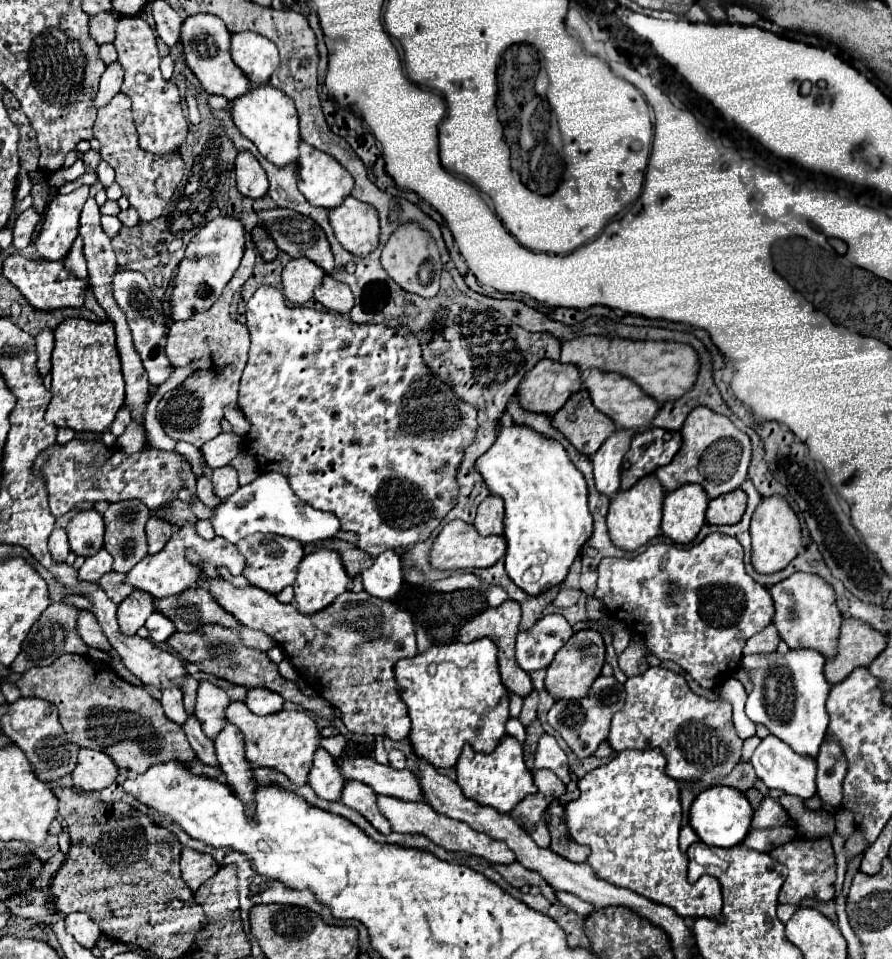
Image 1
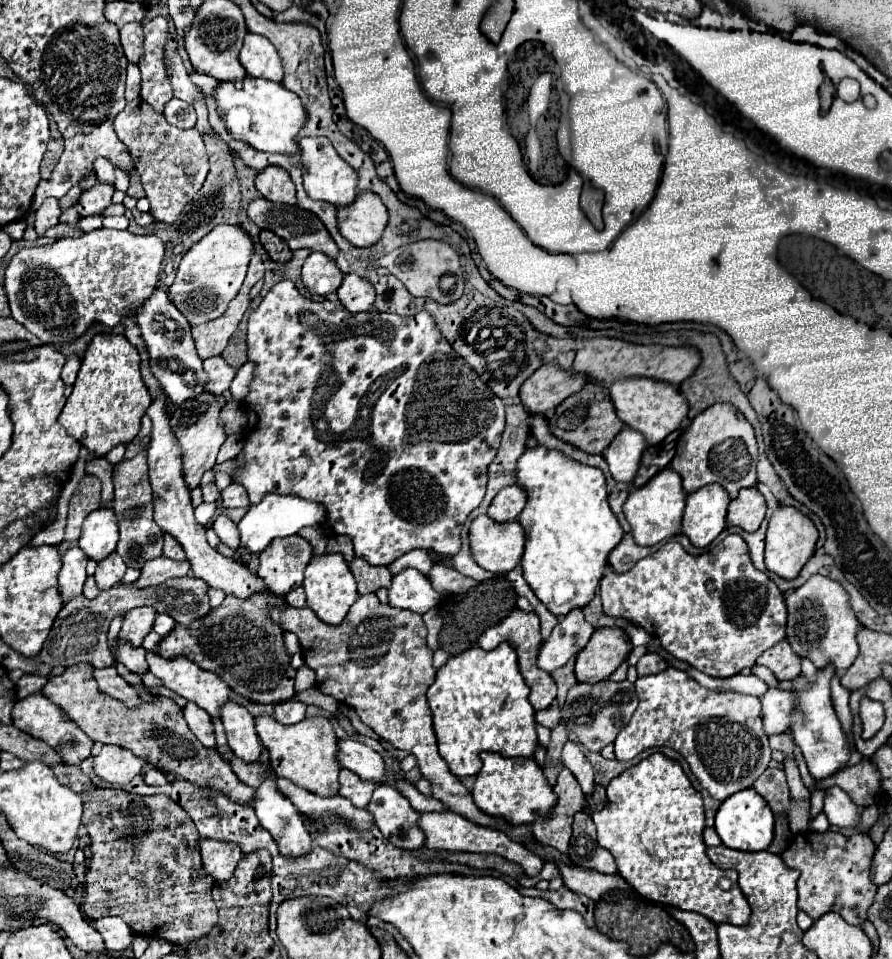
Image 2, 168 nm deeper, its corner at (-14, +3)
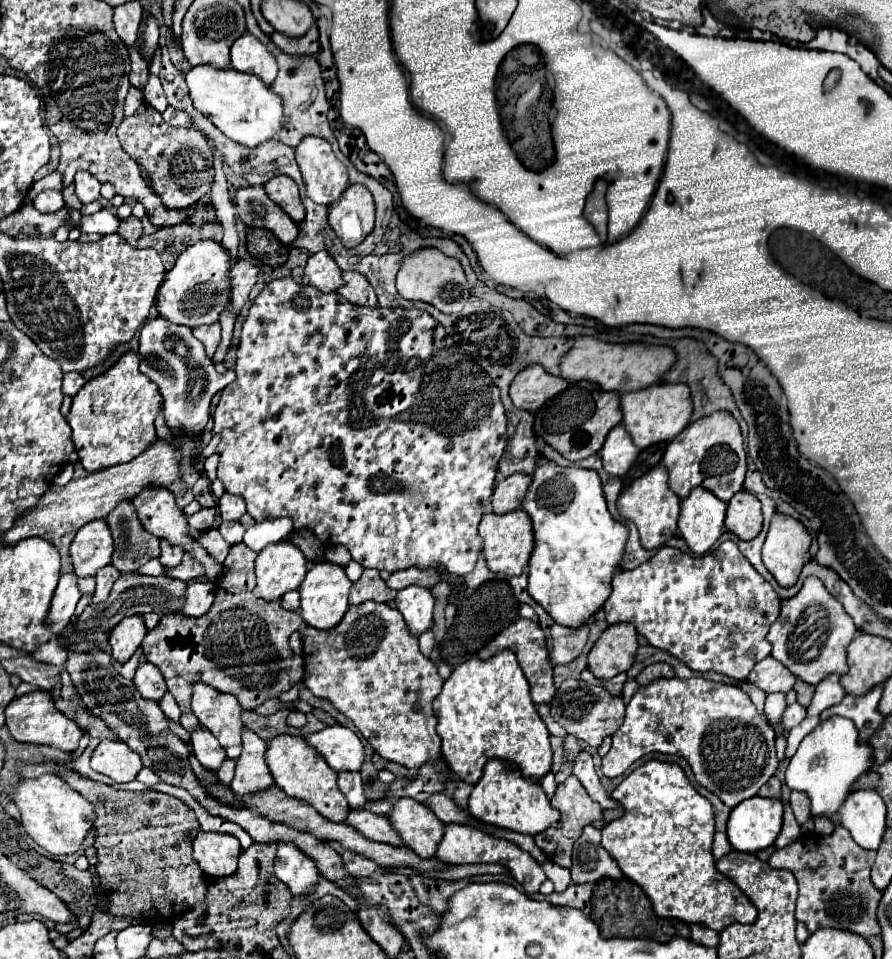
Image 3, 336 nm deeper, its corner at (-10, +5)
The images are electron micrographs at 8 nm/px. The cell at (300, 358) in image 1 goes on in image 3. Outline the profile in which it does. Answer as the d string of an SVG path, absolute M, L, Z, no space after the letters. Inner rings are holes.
M289 276L277 278L263 288L249 308L237 348L235 374L235 382L223 390L213 416L213 434L221 436L215 450L221 458L217 478L229 494L241 496L247 502L247 514L253 520L263 522L287 516L293 520L293 530L309 528L323 544L329 540L347 546L353 560L365 568L397 572L417 566L421 570L445 570L455 576L473 572L479 552L483 550L477 526L485 514L485 506L491 502L497 464L507 444L507 416L499 400L499 388L493 384L491 376L479 366L479 362L475 362L475 358L455 344L429 312L417 308L359 308L337 292L325 294L313 286L297 284Z

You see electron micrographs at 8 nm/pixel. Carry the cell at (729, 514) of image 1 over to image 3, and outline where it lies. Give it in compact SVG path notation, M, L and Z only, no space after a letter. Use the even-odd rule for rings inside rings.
M741 490L729 500L725 528L739 540L753 540L761 532L761 522L761 502L753 494Z

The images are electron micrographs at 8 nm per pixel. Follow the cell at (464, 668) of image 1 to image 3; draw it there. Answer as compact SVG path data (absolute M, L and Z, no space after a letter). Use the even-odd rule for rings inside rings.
M503 650L495 654L489 660L479 660L473 656L471 660L463 662L453 670L453 674L445 680L443 692L435 698L433 702L435 714L437 714L437 734L441 736L441 754L449 768L467 784L477 784L477 780L483 774L483 766L487 760L503 760L503 762L513 762L523 770L523 776L541 782L545 774L551 772L551 762L553 762L553 750L549 742L549 730L543 724L541 716L537 714L537 708L529 696L529 684L527 678L523 676L523 670L511 650Z

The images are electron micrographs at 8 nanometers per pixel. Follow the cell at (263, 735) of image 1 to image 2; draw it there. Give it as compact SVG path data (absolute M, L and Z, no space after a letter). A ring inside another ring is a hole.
M257 716L255 730L257 730L261 742L269 750L271 766L277 776L293 780L293 784L297 784L317 796L337 794L337 790L339 790L339 784L337 784L339 762L335 762L337 736L335 736L331 720L327 720L323 716L313 716L313 718L303 718L299 724L285 726L285 724L279 724L271 716Z

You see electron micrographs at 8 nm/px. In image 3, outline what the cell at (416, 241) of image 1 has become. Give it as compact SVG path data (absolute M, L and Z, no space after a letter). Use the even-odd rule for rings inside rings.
M421 248L413 256L403 260L397 274L397 292L407 300L427 302L443 314L459 314L471 296L461 264L455 258L445 256L437 248Z

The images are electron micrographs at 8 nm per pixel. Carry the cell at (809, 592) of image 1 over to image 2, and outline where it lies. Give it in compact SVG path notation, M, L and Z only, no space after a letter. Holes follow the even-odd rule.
M811 576L799 590L793 590L785 598L787 602L787 640L795 654L807 656L817 668L831 662L837 670L847 670L857 658L857 640L855 634L859 632L859 622L851 612L847 590L825 576Z

